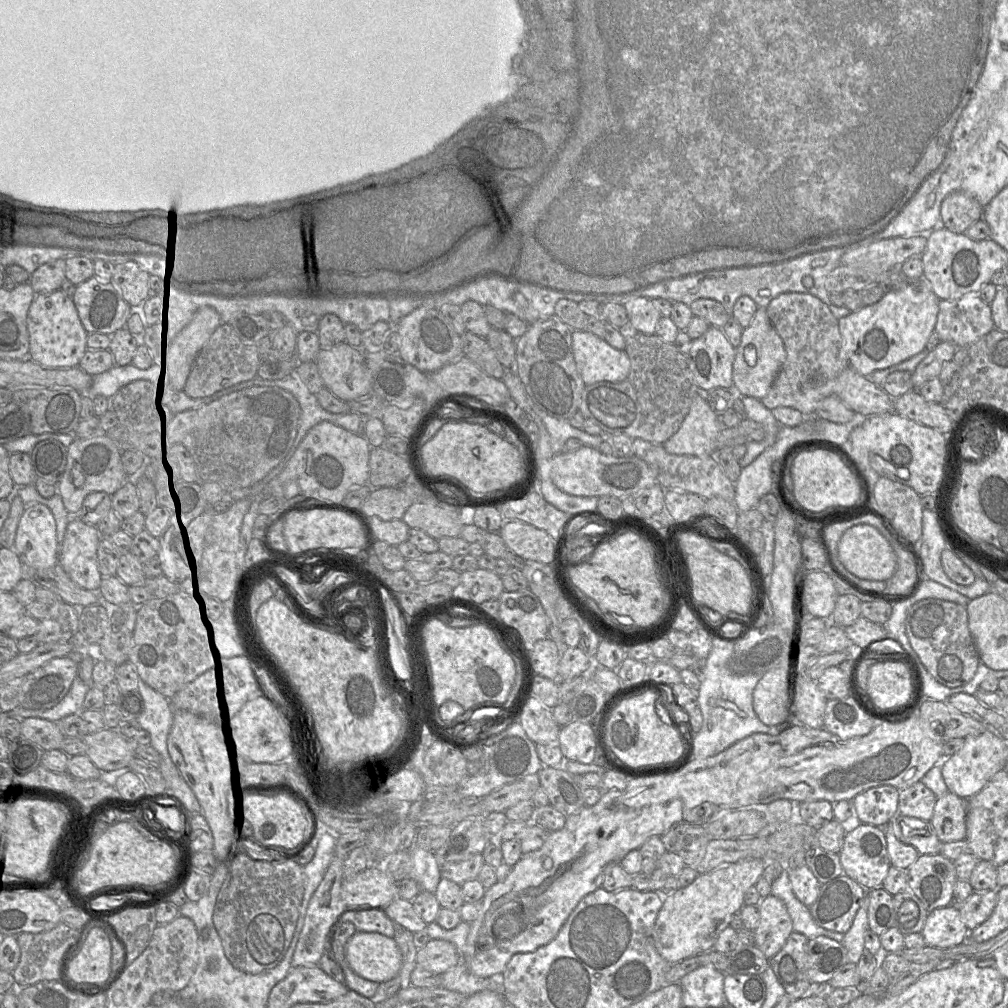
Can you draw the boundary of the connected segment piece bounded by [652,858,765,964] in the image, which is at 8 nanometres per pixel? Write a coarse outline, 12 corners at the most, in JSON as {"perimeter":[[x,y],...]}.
{"perimeter":[[765,861],[663,895],[652,938],[668,963],[713,948]]}

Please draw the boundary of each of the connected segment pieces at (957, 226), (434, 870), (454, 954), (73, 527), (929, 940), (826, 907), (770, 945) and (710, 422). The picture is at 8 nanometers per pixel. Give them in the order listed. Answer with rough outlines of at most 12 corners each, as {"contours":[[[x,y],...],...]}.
{"contours":[[[951,193],[941,203],[941,223],[965,233],[983,217],[970,194]],[[415,844],[410,878],[434,893],[441,880],[434,853]],[[431,939],[417,967],[441,975],[462,961],[456,946]],[[68,519],[59,564],[81,588],[99,592],[100,530]],[[957,906],[930,911],[920,933],[926,946],[946,948],[970,931]],[[843,874],[808,908],[819,926],[846,933],[866,894]],[[769,895],[759,903],[756,946],[771,959],[793,932],[785,904]],[[699,391],[668,454],[712,456],[722,428]]]}

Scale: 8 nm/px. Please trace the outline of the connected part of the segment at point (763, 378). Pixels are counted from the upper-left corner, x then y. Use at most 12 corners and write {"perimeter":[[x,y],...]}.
{"perimeter":[[758,307],[735,348],[733,389],[761,400],[786,360]]}

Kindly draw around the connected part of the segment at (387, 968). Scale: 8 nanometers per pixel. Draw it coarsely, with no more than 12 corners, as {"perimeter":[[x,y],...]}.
{"perimeter":[[356,932],[346,944],[354,973],[377,983],[396,977],[394,938]]}

